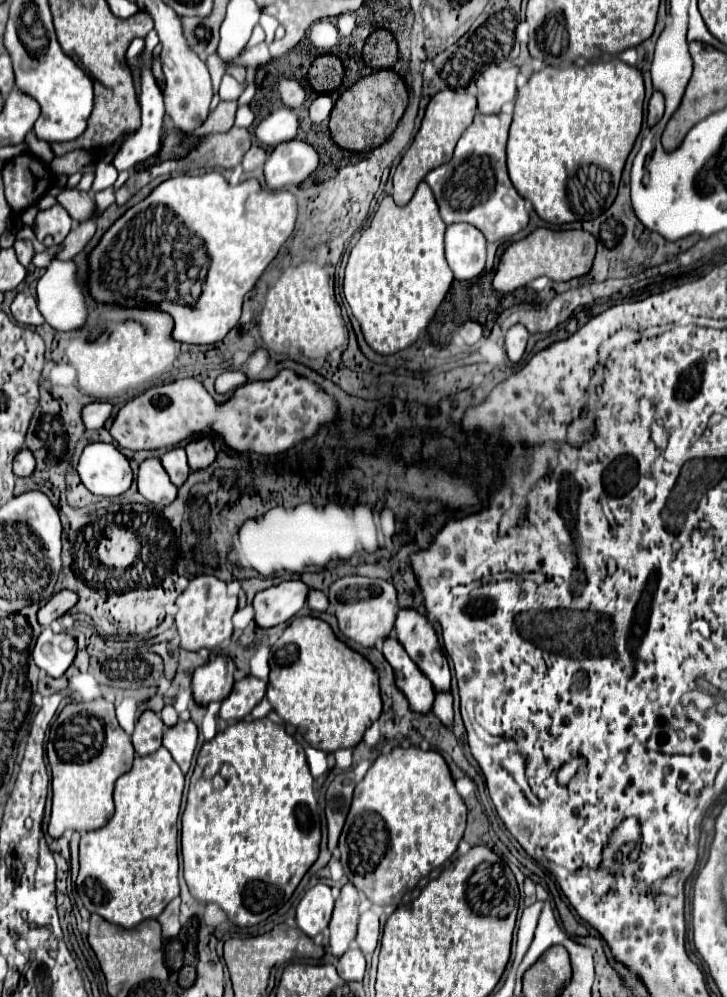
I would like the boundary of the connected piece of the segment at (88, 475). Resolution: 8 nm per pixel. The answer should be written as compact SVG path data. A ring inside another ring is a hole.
M88 443L80 455L78 475L98 497L116 497L130 489L132 469L122 451L110 443Z

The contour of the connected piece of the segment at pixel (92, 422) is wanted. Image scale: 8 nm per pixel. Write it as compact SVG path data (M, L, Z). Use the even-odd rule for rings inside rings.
M94 401L94 403L88 403L84 409L82 409L82 423L86 429L94 431L94 429L100 429L104 425L104 421L110 417L112 413L112 405L106 403L106 401Z

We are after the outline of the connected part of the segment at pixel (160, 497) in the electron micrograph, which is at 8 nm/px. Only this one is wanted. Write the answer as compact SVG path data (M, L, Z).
M148 457L140 463L138 491L150 503L158 503L158 505L170 505L176 499L176 487L172 485L158 457Z

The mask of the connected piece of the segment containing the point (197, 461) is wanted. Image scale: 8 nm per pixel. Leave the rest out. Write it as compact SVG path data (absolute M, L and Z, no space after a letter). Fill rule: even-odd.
M200 437L186 445L188 453L188 465L190 469L202 469L208 467L216 459L216 449L212 437Z

